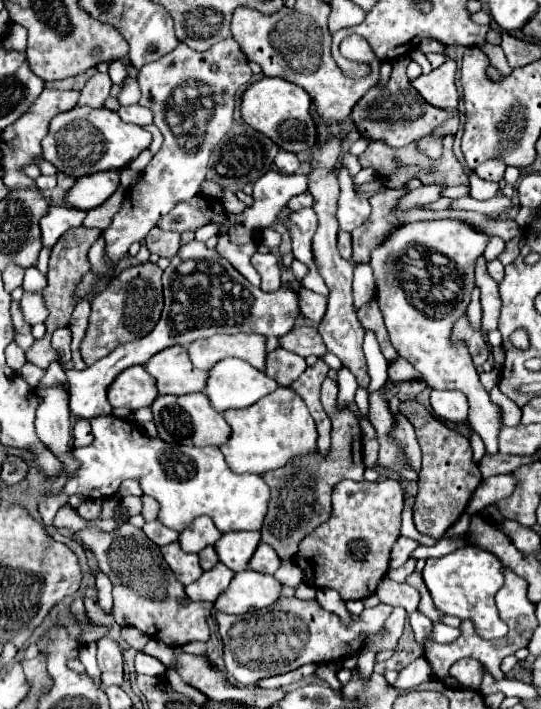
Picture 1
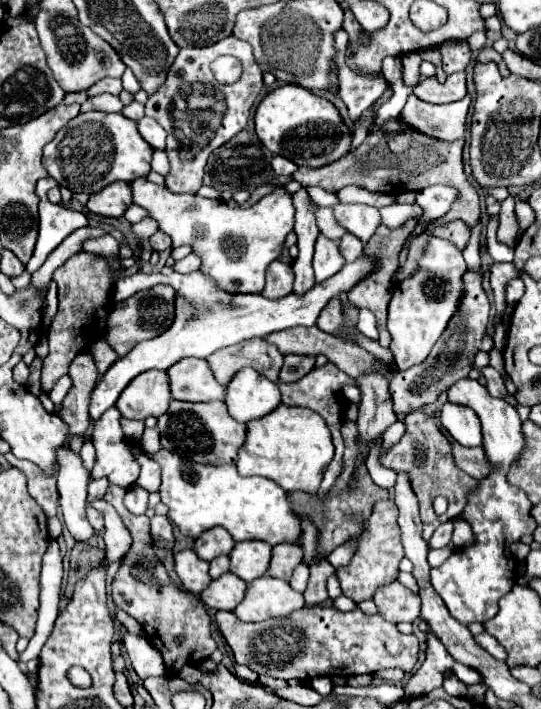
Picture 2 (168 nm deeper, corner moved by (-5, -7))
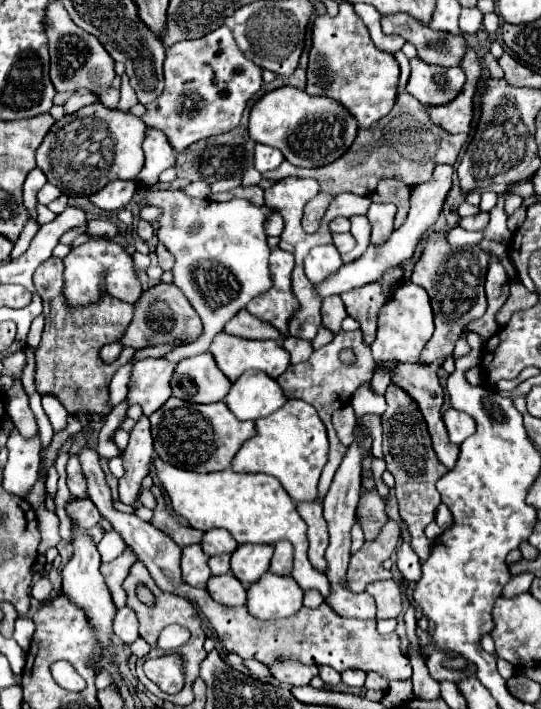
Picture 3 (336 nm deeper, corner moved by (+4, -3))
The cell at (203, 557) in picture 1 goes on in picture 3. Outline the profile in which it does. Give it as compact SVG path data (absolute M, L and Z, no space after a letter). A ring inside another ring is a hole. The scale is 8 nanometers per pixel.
M227 554L211 556L207 564L211 568L211 574L227 574L229 572L229 556Z

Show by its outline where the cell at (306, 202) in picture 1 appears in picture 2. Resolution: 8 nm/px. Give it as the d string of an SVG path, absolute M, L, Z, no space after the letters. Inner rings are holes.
M316 206L316 220L318 220L320 232L322 232L326 238L334 240L334 242L338 242L338 240L348 232L348 230L344 230L344 228L336 222L336 218L334 218L334 214L332 214L332 208Z

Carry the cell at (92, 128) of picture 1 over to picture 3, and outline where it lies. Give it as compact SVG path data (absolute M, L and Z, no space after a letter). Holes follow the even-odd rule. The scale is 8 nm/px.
M101 102L89 104L75 114L65 114L61 120L57 120L51 126L45 140L37 148L37 168L43 170L43 174L47 176L47 180L51 184L55 184L63 194L67 194L71 198L95 194L111 180L135 180L145 162L143 150L141 150L145 128L147 126L133 114L109 110Z

